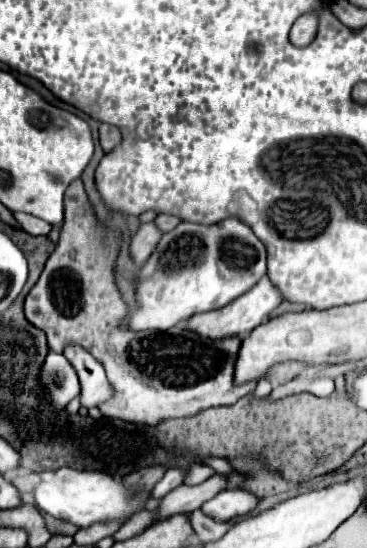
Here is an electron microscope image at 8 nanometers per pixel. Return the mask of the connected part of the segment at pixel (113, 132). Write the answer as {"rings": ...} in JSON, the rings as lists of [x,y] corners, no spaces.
{"rings":[[[111,124],[99,126],[99,144],[101,144],[103,152],[111,152],[113,146],[117,146],[119,142],[121,142],[121,134],[115,126],[111,126]]]}

